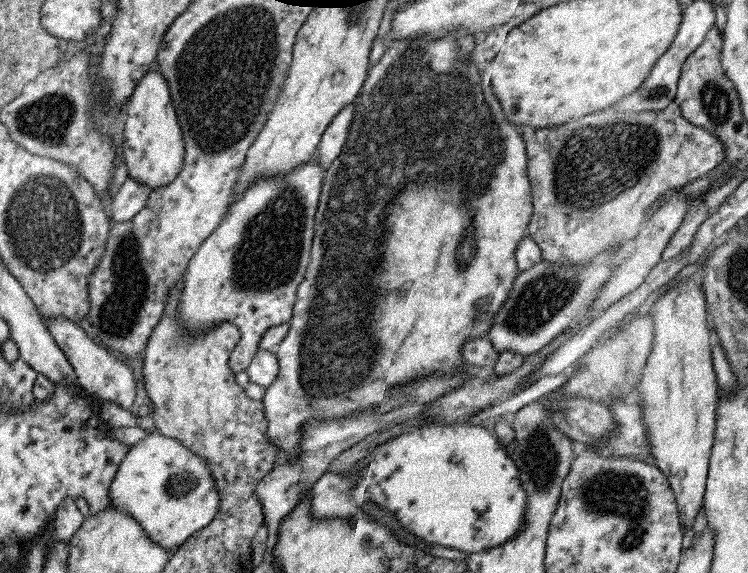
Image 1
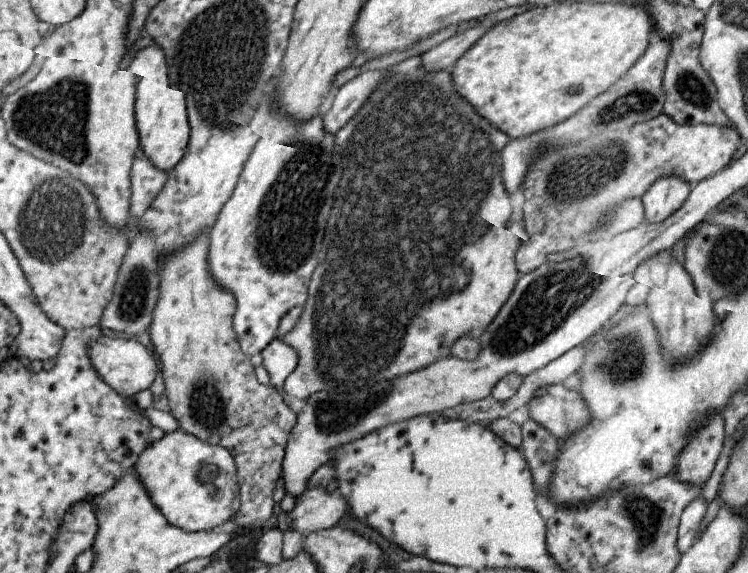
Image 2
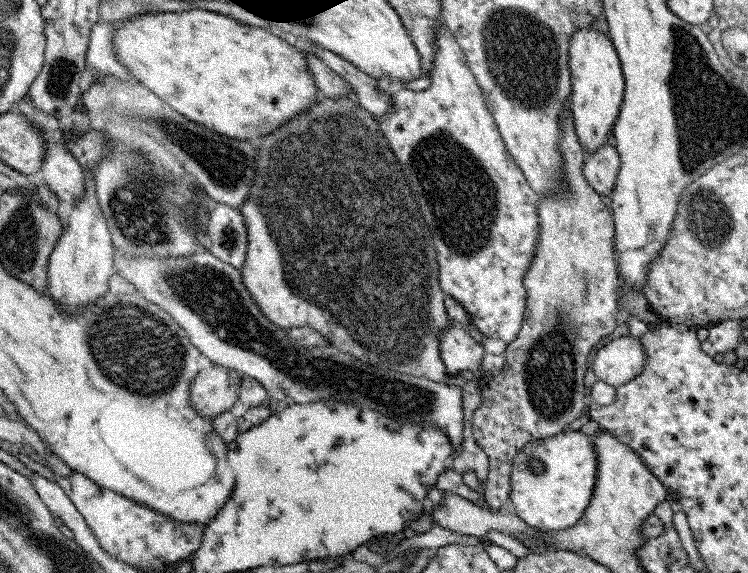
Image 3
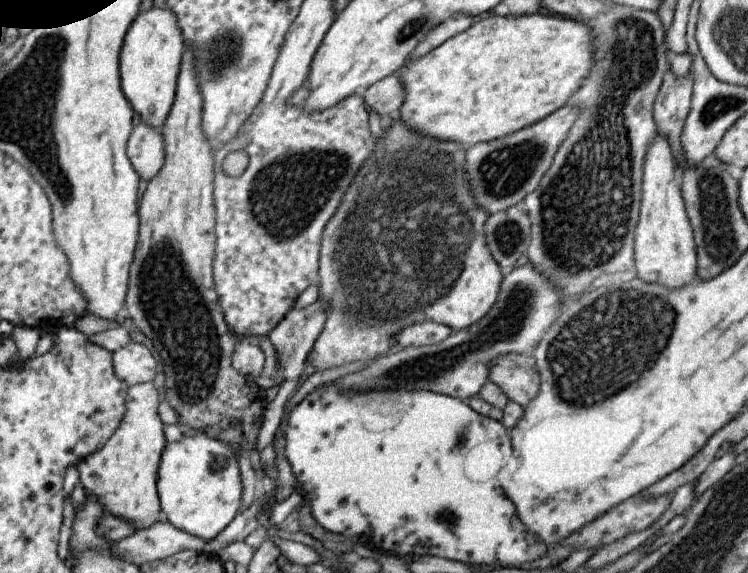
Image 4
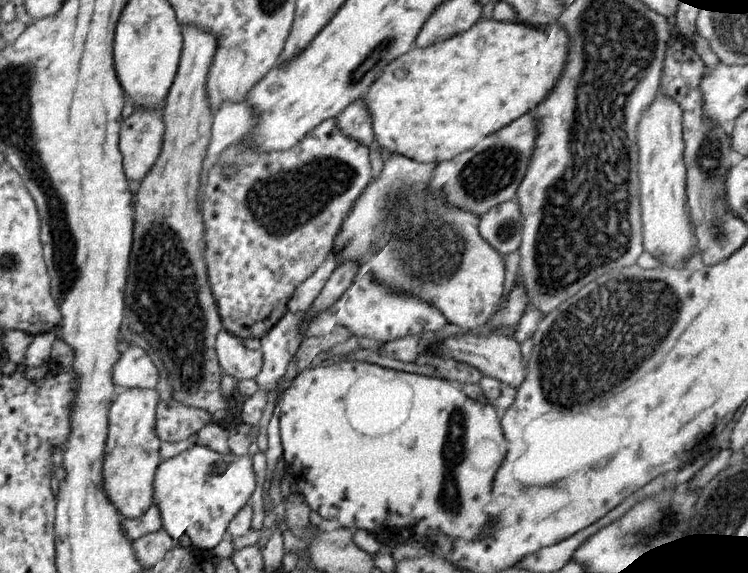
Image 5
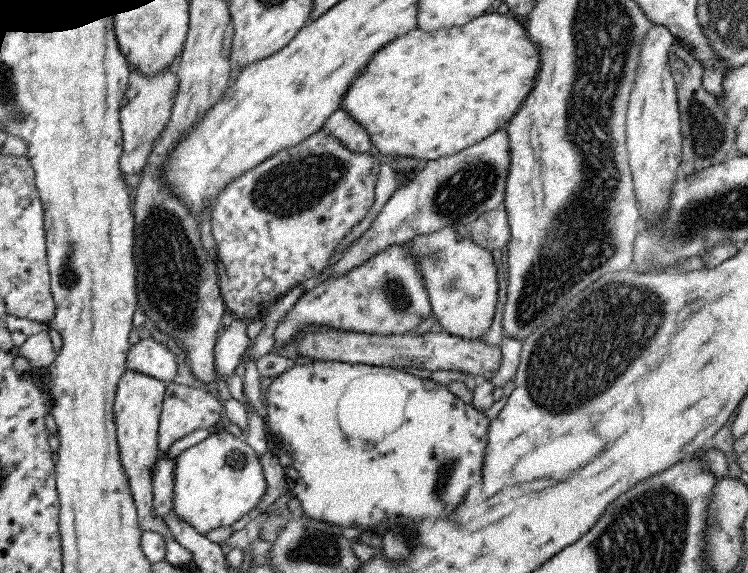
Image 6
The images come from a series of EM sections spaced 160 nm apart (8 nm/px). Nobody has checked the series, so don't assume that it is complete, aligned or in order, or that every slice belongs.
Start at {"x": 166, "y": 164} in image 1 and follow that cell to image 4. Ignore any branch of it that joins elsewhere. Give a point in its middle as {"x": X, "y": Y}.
{"x": 155, "y": 49}

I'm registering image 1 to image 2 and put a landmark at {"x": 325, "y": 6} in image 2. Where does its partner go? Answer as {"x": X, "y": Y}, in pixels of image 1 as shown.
{"x": 331, "y": 18}

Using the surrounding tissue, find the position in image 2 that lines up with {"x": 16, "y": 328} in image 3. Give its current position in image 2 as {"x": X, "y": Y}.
{"x": 739, "y": 331}

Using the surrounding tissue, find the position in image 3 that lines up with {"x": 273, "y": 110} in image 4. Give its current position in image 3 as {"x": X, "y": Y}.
{"x": 474, "y": 110}

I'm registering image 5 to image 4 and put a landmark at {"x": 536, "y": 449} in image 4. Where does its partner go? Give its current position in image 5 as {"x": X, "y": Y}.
{"x": 541, "y": 442}

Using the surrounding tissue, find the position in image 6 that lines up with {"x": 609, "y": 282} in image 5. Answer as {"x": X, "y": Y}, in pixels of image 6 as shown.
{"x": 604, "y": 289}

